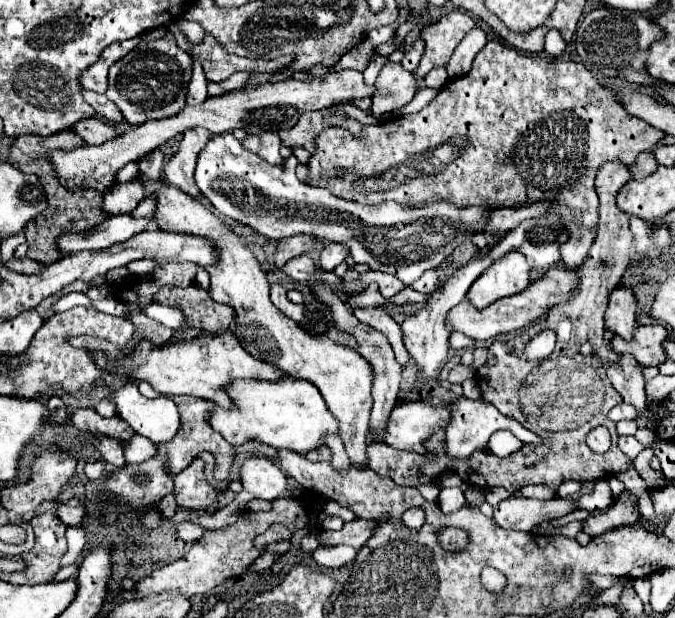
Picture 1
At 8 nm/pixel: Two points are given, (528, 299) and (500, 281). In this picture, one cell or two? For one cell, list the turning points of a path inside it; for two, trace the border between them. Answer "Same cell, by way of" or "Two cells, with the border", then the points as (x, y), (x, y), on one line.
Two cells, with the border (466, 299), (475, 308), (483, 309), (490, 306), (493, 302), (499, 301), (501, 298), (523, 292), (534, 277)

